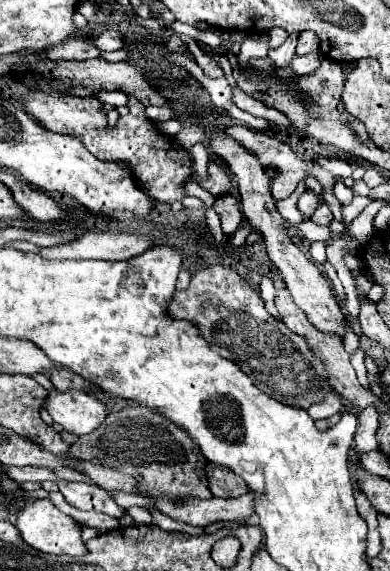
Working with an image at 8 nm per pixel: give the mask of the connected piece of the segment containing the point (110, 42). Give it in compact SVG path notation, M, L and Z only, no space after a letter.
M108 28L108 30L100 32L100 34L94 38L94 46L96 46L98 50L120 50L120 48L124 46L122 34L116 32L116 30L112 30L112 28Z

